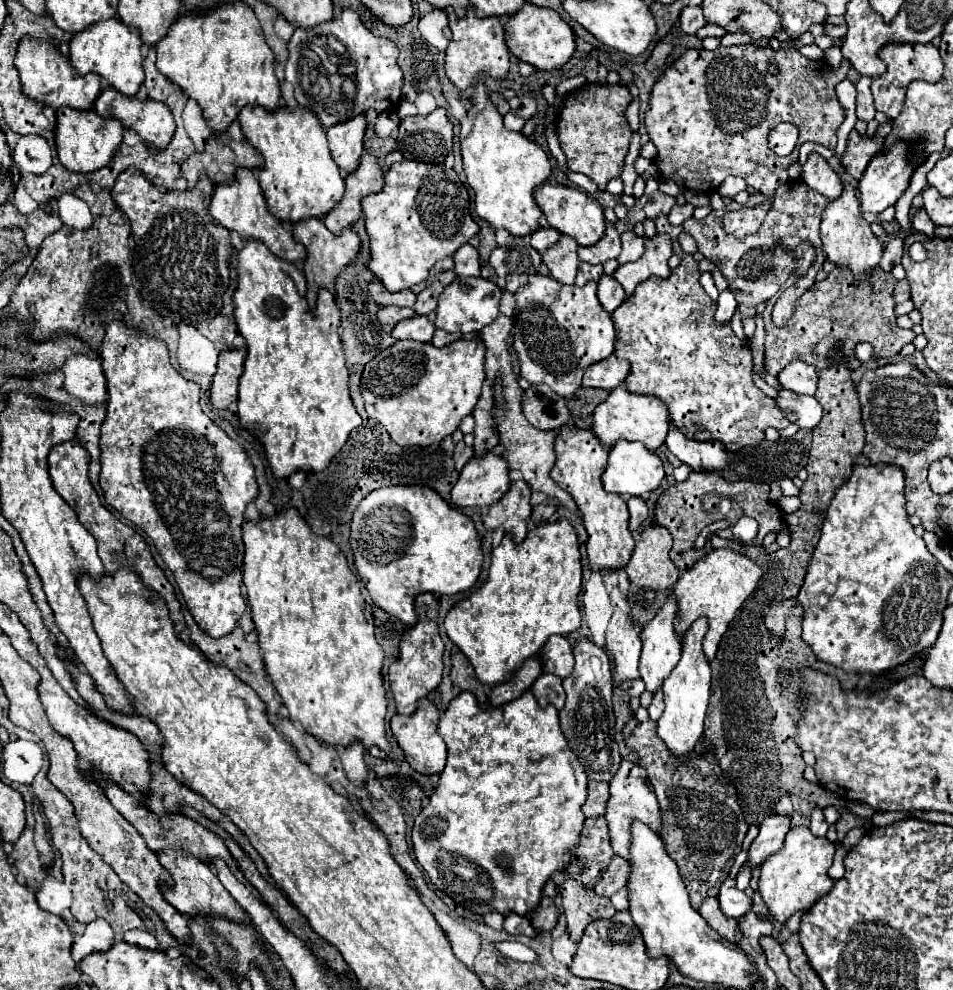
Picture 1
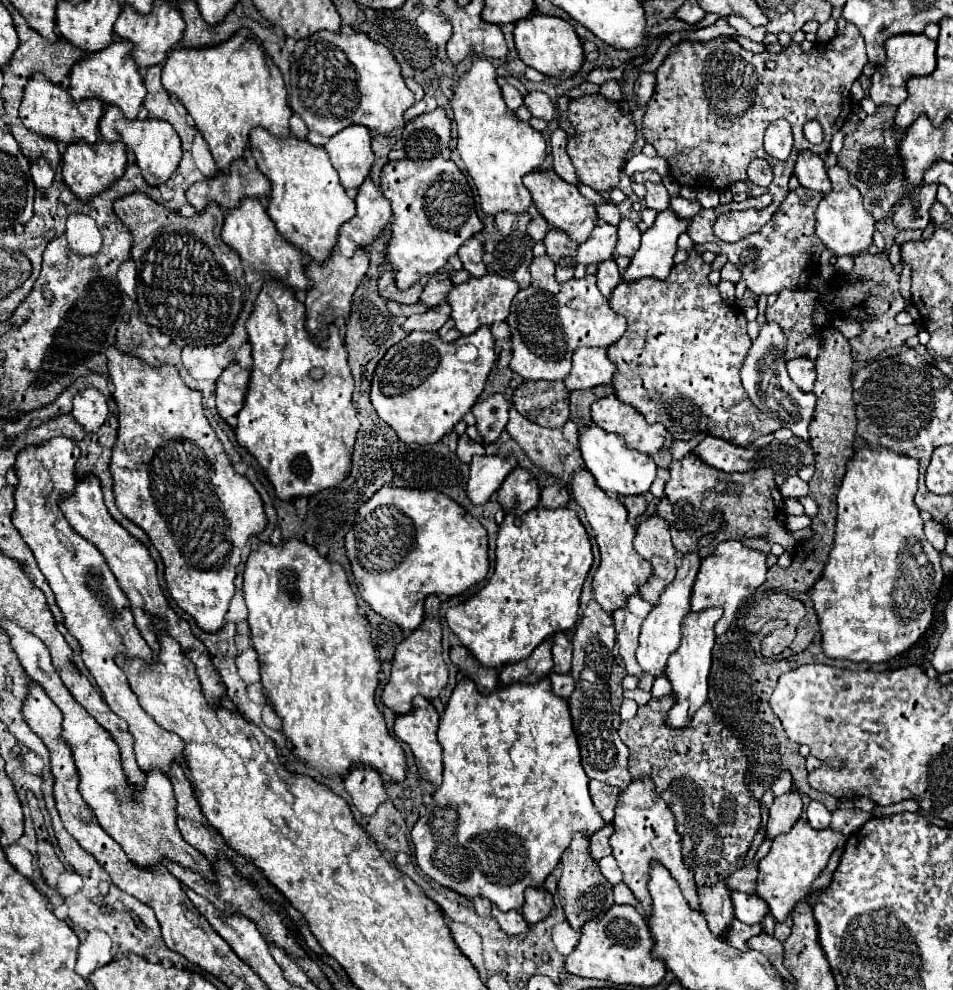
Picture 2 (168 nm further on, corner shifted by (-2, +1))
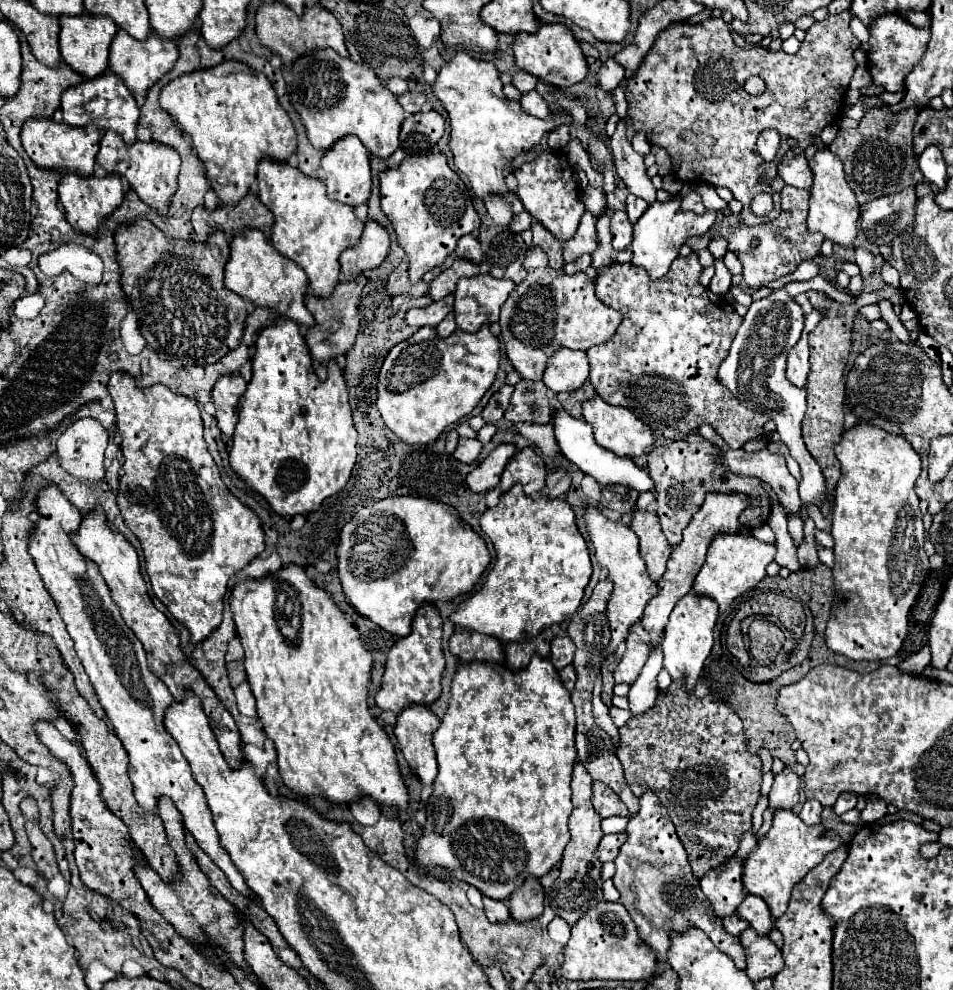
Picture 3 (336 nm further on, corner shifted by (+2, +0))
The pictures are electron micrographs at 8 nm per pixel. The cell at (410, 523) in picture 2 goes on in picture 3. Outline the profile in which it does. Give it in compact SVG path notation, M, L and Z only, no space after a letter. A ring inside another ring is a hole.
M386 497L370 507L364 507L340 531L338 545L338 575L346 601L366 619L384 631L406 637L416 609L426 601L454 599L468 593L490 563L490 553L484 539L470 529L464 529L458 513L450 505L422 497Z

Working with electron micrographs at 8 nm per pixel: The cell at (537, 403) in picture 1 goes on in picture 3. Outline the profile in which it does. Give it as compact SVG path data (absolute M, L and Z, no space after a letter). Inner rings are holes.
M520 379L514 387L508 409L504 411L504 419L512 423L548 423L552 419L552 407L546 385L542 385L542 381Z

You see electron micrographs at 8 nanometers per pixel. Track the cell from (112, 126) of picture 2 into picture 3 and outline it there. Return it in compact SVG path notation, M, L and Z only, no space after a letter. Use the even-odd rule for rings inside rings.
M104 133L96 161L106 173L124 177L130 183L132 191L160 217L168 217L168 205L178 189L178 171L180 171L180 157L172 147L160 143L142 143L142 141L126 145L116 133Z

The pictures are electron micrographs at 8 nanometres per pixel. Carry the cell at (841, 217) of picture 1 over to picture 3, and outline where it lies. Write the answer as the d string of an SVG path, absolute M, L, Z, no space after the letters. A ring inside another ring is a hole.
M818 149L814 157L808 159L808 165L814 175L814 185L810 189L810 213L808 213L808 229L820 231L826 239L832 239L838 245L850 245L858 233L858 217L860 205L854 197L854 191L846 183L846 173L842 161L830 153L828 149Z

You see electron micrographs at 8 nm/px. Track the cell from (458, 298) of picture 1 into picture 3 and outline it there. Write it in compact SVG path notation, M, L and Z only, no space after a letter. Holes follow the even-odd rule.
M492 275L460 279L454 291L454 313L458 329L476 333L482 325L498 321L500 307L514 287L514 281L494 279Z

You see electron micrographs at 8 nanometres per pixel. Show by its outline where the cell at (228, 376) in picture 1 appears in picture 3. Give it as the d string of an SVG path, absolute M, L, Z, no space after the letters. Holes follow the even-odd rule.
M222 375L212 389L212 403L216 405L216 421L226 437L232 437L238 421L238 403L246 391L246 381L240 375Z

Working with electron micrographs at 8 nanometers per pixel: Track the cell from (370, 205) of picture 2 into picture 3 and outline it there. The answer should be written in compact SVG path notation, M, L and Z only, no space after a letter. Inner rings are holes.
M366 221L362 241L354 249L346 249L340 257L342 275L346 281L356 279L360 273L376 269L388 255L390 239L382 225L374 221Z

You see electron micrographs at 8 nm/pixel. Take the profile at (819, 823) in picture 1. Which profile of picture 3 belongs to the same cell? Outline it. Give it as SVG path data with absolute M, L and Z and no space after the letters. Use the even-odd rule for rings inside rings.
M808 799L800 811L800 817L806 825L816 825L820 823L820 813L822 813L822 805L814 799Z

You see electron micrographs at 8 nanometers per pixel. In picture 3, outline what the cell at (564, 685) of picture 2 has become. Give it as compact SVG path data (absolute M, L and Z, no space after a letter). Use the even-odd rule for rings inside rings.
M566 665L566 669L560 671L560 679L562 679L564 687L568 691L572 691L574 689L574 683L576 683L576 671L574 671L574 667L572 665Z

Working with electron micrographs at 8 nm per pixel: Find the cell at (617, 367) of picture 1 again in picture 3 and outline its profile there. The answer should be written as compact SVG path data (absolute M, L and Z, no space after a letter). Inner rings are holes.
M556 349L546 363L542 383L554 393L574 391L588 379L588 357L584 351Z

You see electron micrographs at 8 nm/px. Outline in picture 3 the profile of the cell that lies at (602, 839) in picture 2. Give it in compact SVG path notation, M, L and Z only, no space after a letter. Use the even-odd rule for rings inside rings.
M620 833L620 835L604 835L600 845L598 845L598 857L600 861L614 861L616 855L618 855L618 849L622 847L622 843L628 839L626 833Z

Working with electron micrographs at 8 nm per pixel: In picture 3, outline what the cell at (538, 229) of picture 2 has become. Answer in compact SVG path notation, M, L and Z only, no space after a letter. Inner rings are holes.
M522 211L522 213L518 213L518 215L512 217L510 231L514 231L514 233L526 231L526 229L530 229L530 223L532 223L532 215L528 211Z

